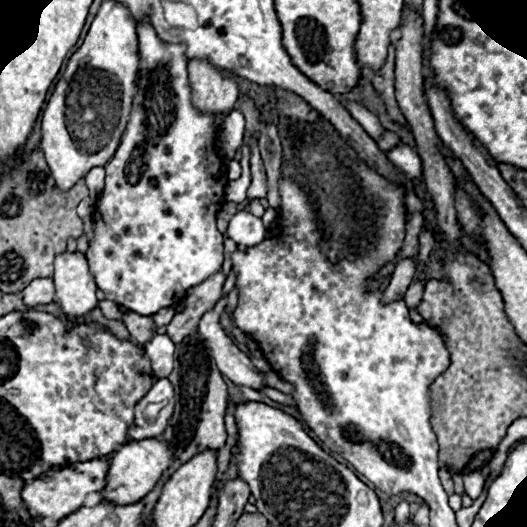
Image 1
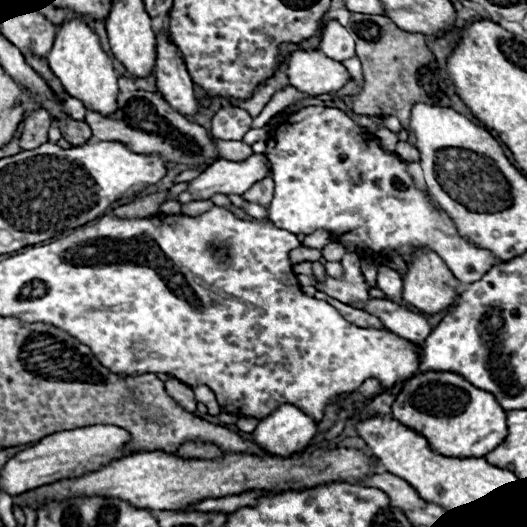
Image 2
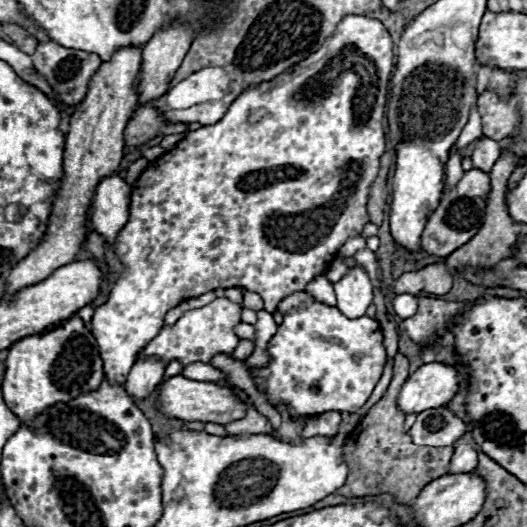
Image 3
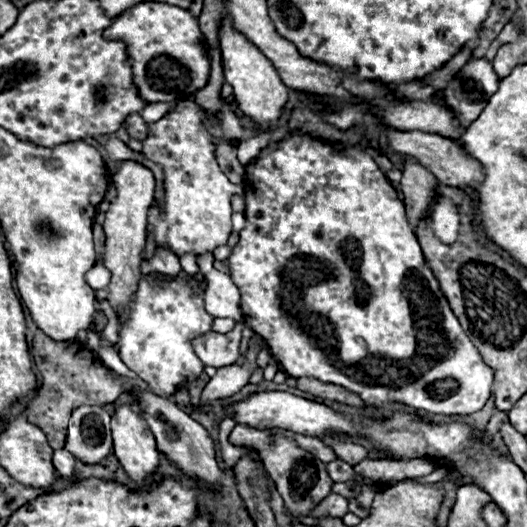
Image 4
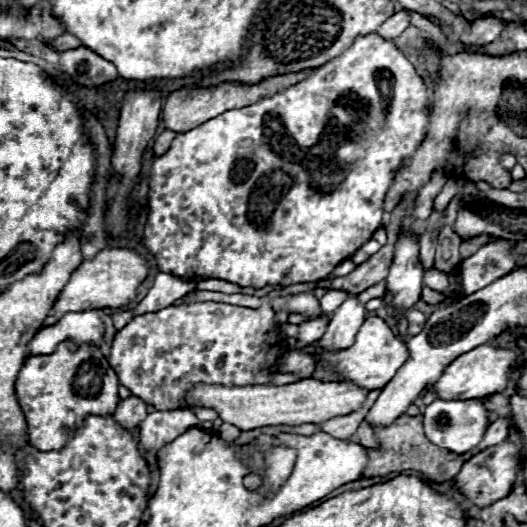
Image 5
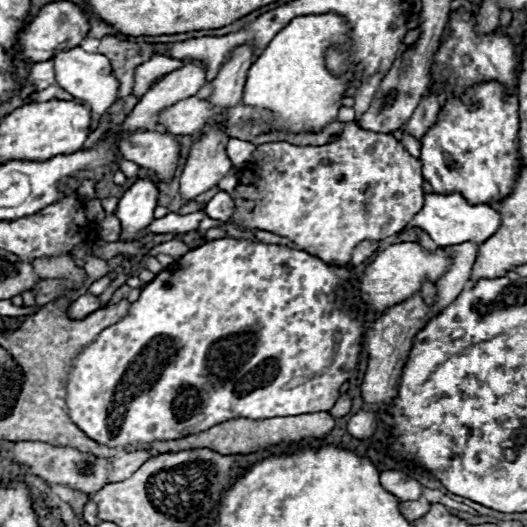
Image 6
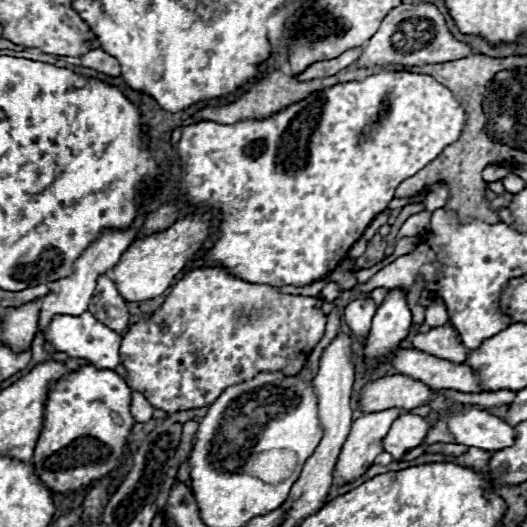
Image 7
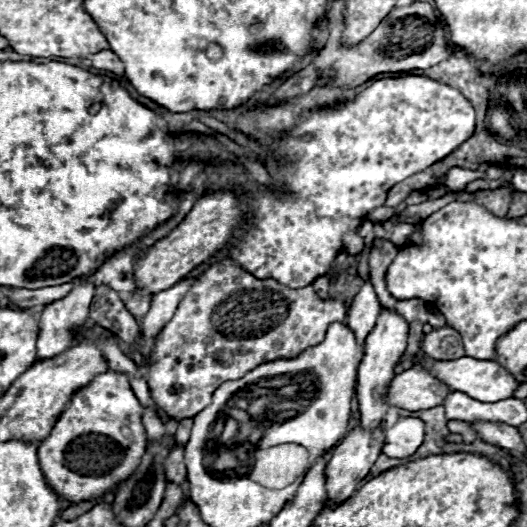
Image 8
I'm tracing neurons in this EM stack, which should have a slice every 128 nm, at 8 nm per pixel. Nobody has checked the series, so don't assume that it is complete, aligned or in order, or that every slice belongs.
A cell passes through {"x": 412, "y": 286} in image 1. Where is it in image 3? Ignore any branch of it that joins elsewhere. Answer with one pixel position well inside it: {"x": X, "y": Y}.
{"x": 148, "y": 123}

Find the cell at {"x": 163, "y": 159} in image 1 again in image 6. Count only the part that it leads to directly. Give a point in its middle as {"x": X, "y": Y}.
{"x": 159, "y": 152}

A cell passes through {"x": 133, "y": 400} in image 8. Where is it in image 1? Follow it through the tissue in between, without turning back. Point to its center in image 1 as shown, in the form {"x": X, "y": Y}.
{"x": 319, "y": 17}

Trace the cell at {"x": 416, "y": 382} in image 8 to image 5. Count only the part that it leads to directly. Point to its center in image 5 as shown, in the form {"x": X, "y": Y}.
{"x": 306, "y": 402}

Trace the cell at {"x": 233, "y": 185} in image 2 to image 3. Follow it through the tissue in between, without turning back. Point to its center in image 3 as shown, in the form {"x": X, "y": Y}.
{"x": 355, "y": 292}

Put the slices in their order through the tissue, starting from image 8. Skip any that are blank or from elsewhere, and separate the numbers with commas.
8, 7, 6, 5, 4, 3, 2, 1

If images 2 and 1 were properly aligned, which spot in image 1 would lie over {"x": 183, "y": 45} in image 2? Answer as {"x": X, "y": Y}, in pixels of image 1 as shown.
{"x": 106, "y": 435}

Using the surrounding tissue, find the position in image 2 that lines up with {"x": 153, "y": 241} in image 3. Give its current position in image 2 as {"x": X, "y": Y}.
{"x": 295, "y": 372}

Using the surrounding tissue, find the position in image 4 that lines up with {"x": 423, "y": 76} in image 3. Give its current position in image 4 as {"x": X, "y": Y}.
{"x": 439, "y": 436}

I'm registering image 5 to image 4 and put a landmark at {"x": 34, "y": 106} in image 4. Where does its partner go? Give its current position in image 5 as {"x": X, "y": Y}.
{"x": 122, "y": 503}

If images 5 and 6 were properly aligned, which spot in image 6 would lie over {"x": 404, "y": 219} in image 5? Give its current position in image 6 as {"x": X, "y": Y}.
{"x": 118, "y": 287}

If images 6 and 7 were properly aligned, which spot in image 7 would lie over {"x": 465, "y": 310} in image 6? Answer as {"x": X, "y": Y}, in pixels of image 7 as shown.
{"x": 57, "y": 247}

